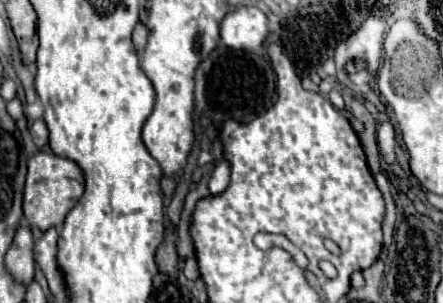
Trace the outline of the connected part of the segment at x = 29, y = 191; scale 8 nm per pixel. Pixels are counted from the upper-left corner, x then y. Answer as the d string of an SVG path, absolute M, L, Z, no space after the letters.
M36 152L28 160L28 176L24 186L24 216L30 226L38 226L42 232L48 228L62 228L66 214L74 208L84 194L84 176L76 162L56 156L52 152Z

